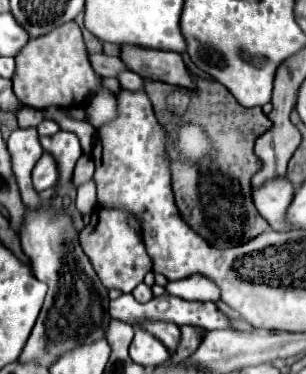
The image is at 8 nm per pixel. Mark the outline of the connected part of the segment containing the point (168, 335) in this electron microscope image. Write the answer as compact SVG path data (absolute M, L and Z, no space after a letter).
M152 321L152 325L140 325L140 327L148 329L148 333L156 333L156 337L160 337L160 341L164 341L164 345L168 347L170 353L176 351L176 347L180 343L180 329L178 329L178 325L164 323L164 321Z

